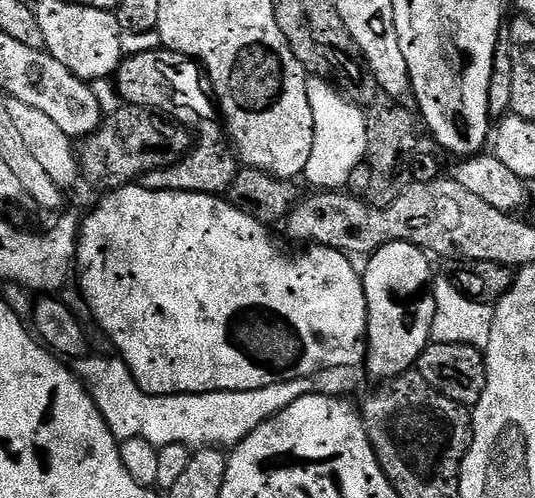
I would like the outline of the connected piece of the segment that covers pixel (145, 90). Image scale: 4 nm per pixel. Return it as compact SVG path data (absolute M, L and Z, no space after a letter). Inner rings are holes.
M158 49L122 58L117 66L117 91L128 106L147 107L180 123L195 140L184 159L173 167L142 175L139 183L152 191L186 191L221 197L235 181L239 160L234 148L227 142L214 96L207 90L207 79L202 68L196 62L182 59L178 51Z

